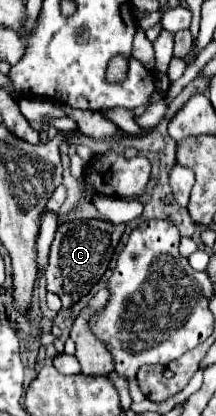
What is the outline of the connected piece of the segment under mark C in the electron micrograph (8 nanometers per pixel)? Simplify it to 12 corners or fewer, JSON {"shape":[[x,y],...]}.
{"shape":[[58,226],[44,270],[64,308],[102,278],[124,228]]}

